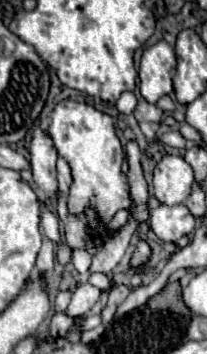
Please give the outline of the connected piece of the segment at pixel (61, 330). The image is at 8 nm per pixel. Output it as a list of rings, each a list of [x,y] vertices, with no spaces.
[[[64,313],[52,315],[52,319],[50,319],[50,333],[52,333],[52,337],[64,337],[68,327],[70,327],[70,317],[68,315],[64,315]]]

